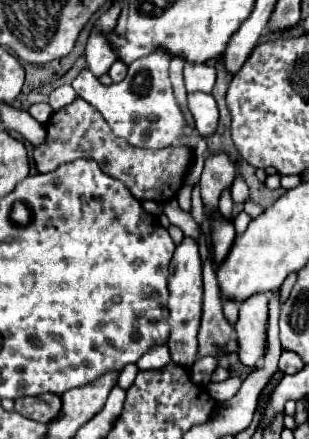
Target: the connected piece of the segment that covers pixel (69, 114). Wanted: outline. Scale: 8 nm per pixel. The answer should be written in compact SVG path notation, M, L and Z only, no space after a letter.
M82 98L50 116L50 120L46 122L46 140L36 146L32 154L38 172L52 172L76 158L96 160L100 170L124 182L124 186L136 200L154 200L158 204L166 204L178 196L178 190L182 188L186 170L190 166L190 150L184 146L162 148L156 152L128 146L128 142L116 138L112 130L108 130L108 124L104 122L104 118L100 118L100 112L92 110L92 106L88 106L88 102L84 102Z

